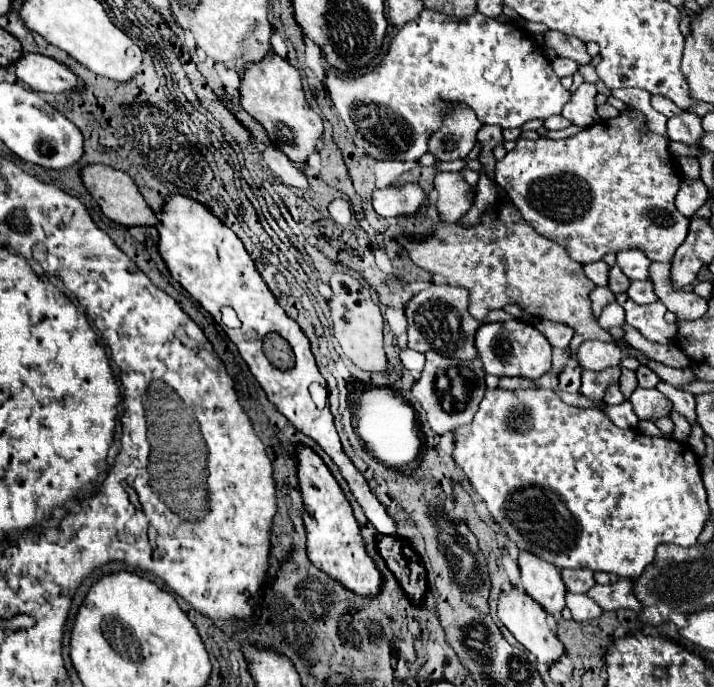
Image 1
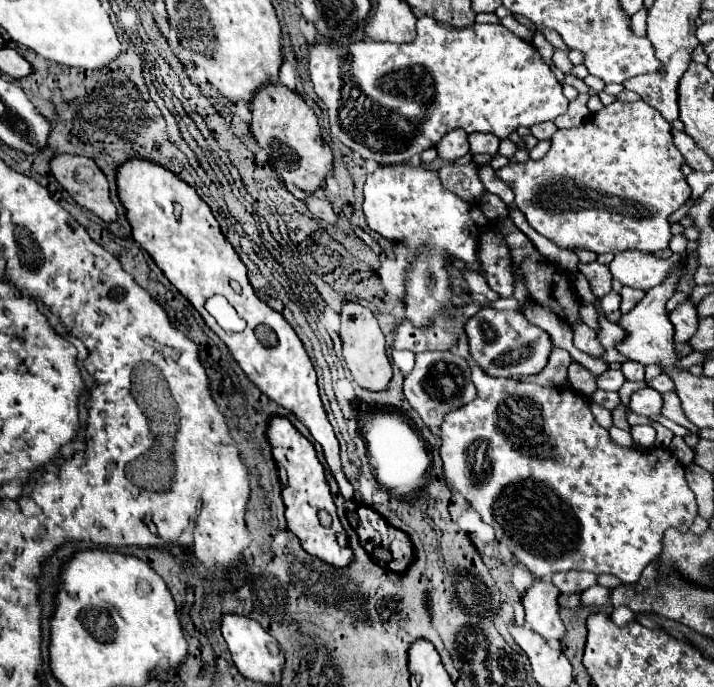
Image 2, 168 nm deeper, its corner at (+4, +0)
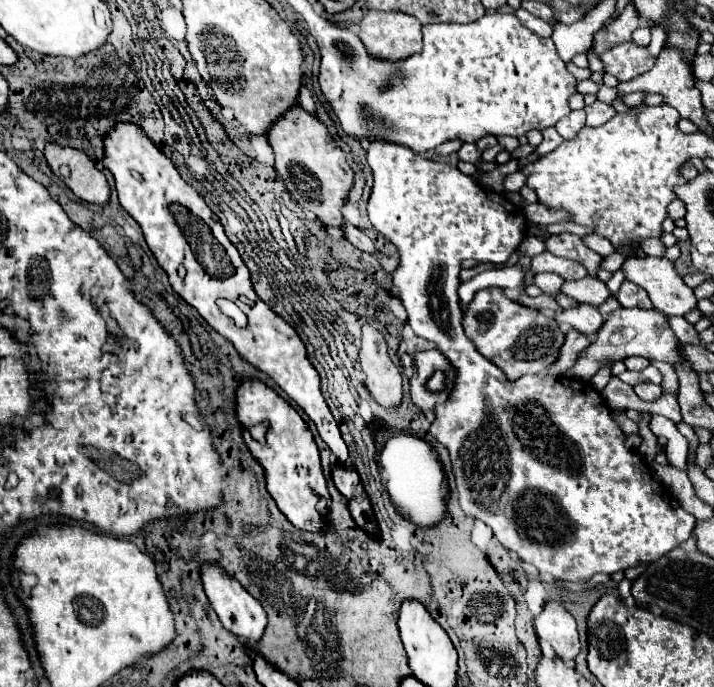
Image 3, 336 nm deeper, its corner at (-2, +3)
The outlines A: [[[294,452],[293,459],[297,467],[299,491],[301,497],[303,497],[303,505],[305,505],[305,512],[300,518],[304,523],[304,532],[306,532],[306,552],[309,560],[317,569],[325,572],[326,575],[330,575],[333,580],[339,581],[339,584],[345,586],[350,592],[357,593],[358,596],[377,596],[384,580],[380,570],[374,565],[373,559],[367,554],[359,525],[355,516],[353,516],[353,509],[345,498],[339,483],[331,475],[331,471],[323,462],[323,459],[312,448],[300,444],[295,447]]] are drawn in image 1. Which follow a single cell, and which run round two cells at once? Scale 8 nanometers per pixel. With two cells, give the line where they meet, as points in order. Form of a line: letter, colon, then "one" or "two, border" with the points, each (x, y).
A: one

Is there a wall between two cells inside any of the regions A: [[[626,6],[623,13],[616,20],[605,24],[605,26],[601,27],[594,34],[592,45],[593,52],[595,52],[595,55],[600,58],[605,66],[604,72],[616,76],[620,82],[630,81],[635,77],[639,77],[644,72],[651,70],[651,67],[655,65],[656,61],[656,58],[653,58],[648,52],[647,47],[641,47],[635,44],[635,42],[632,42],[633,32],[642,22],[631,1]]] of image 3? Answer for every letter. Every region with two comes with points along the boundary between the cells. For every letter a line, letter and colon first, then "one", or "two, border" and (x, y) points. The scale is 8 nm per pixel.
A: two, border (631, 41), (615, 44), (599, 57)

